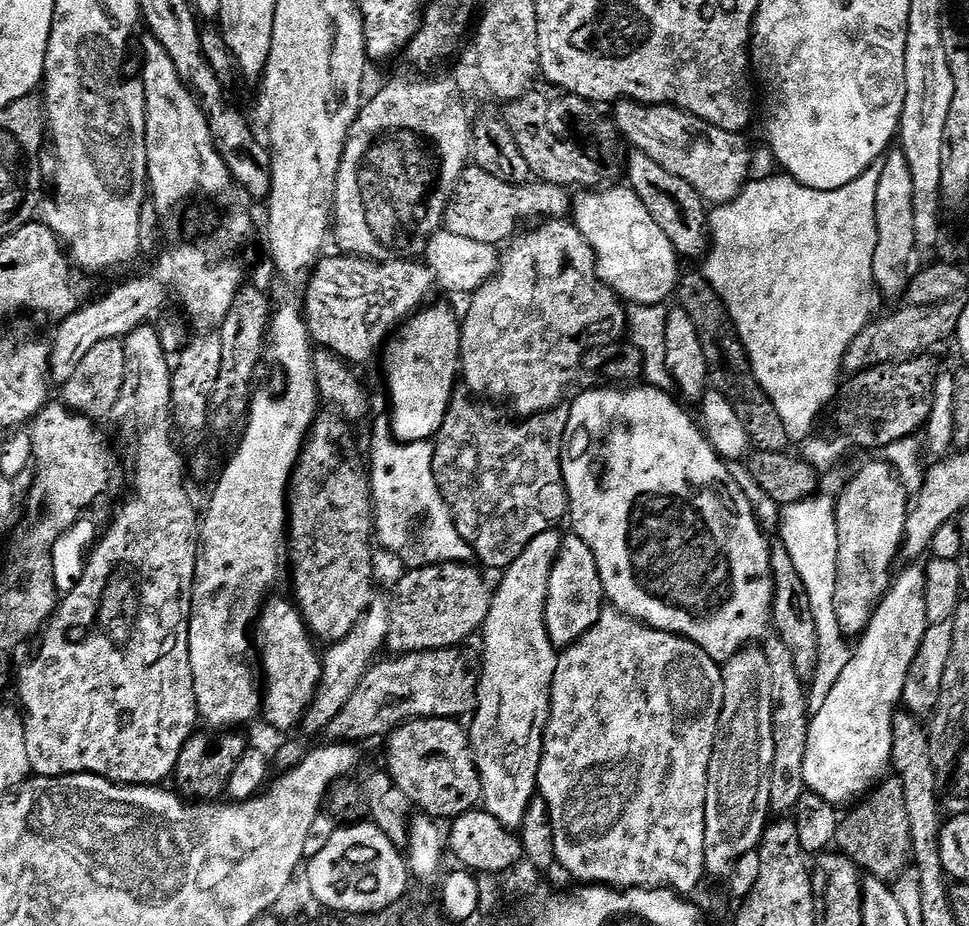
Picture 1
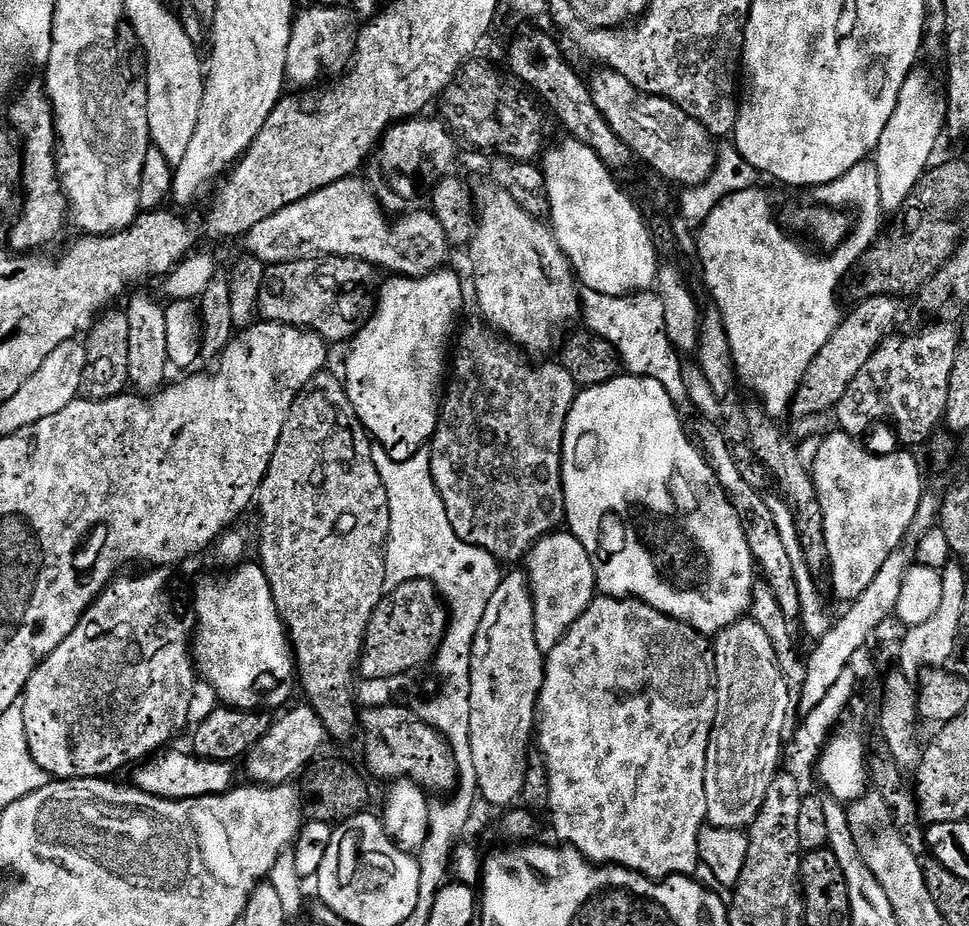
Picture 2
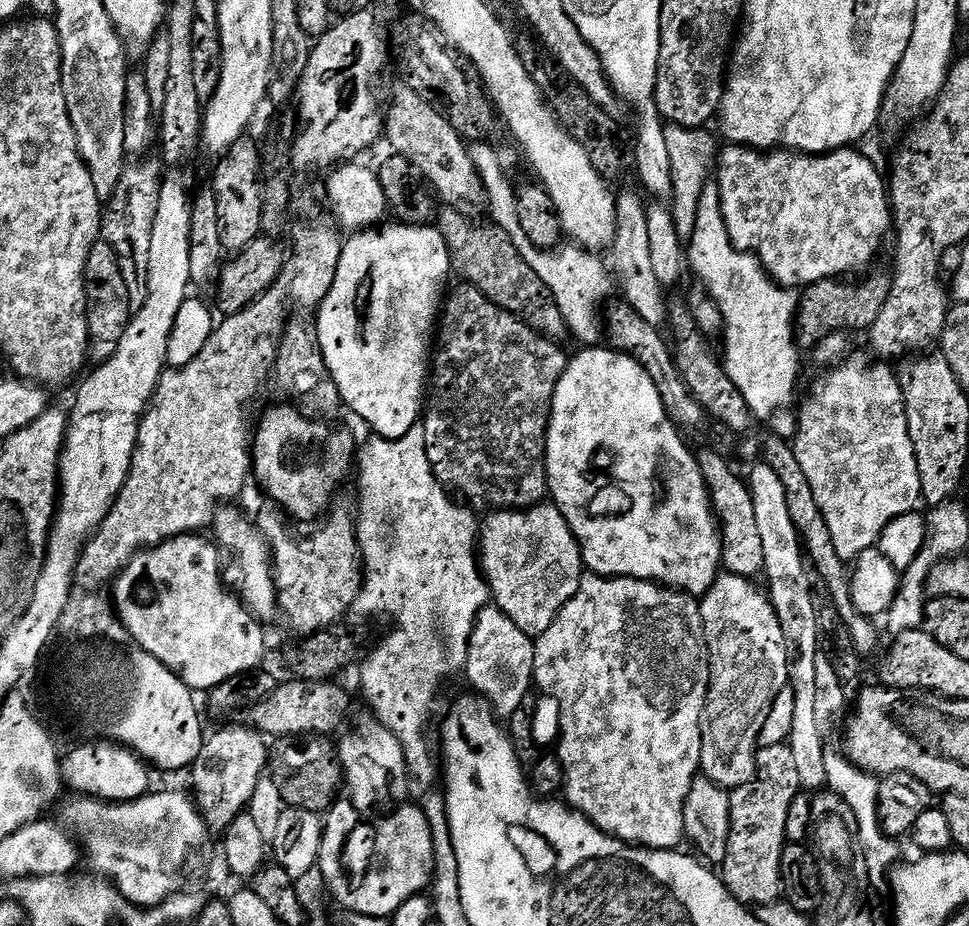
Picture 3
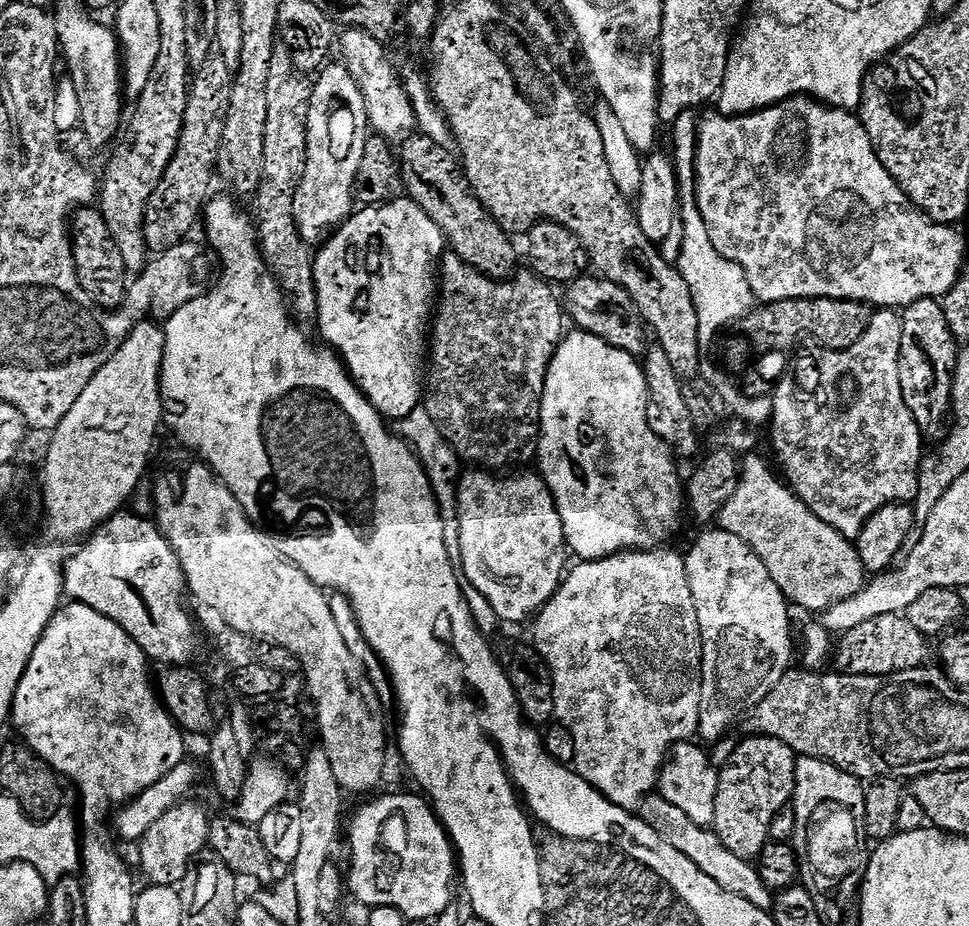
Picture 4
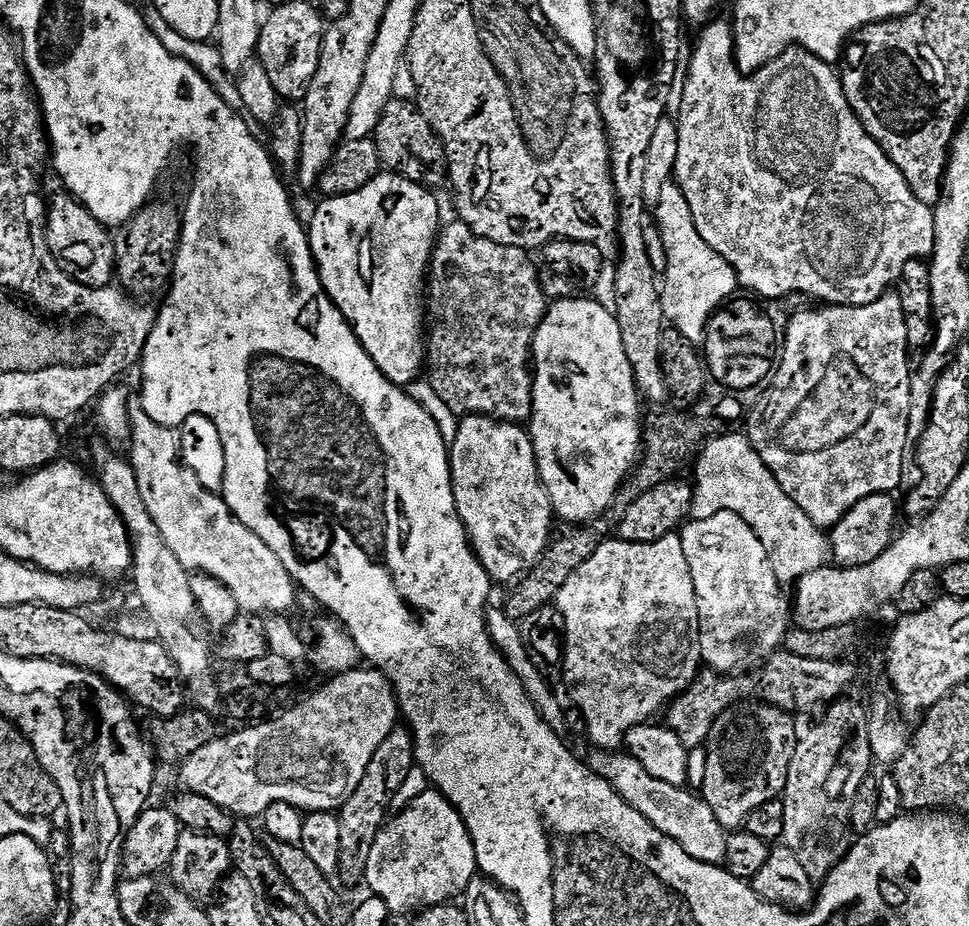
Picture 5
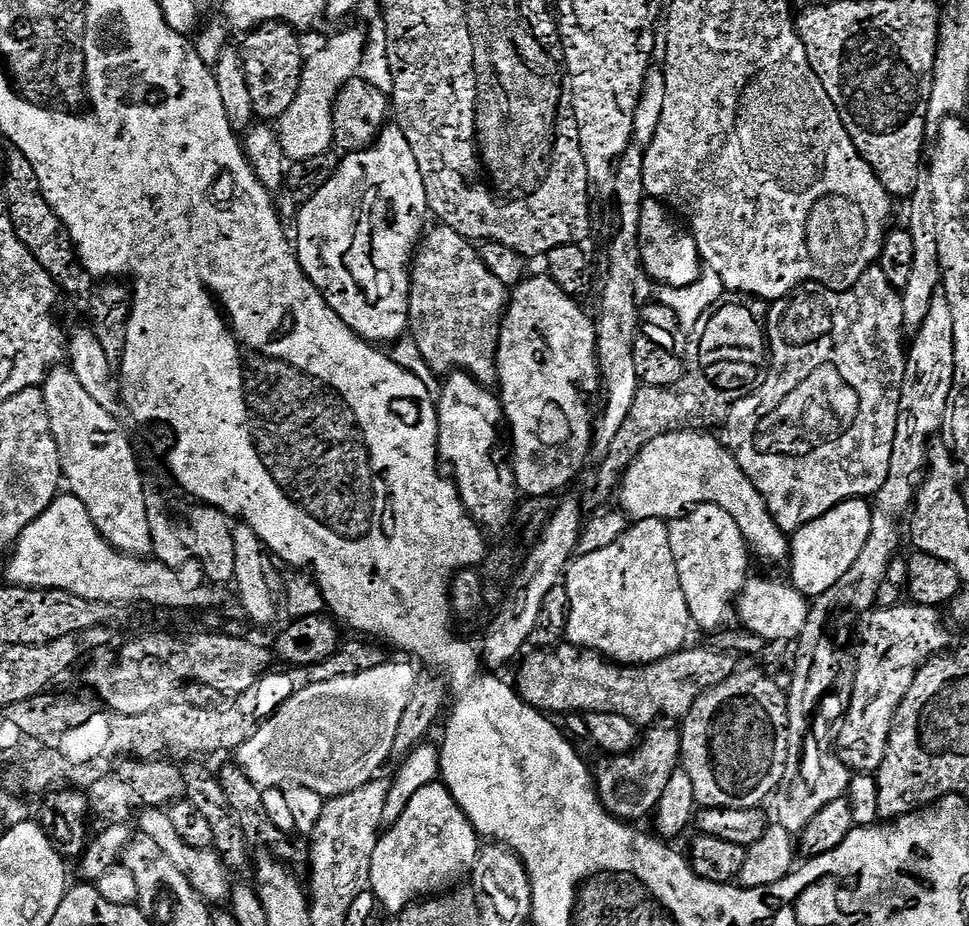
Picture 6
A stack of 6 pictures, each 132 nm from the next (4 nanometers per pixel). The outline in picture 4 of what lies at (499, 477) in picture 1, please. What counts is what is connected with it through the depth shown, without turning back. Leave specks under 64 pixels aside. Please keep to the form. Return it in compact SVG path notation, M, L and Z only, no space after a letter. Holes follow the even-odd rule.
M448 250L445 251L442 259L438 264L438 303L434 308L434 323L430 328L430 367L426 372L426 383L422 388L422 407L428 411L430 414L430 418L434 418L434 422L438 426L438 430L444 435L446 438L446 442L449 446L456 451L457 456L460 457L461 461L470 463L472 466L483 466L488 470L504 470L507 464L520 464L523 460L528 460L537 455L538 452L538 441L540 438L540 403L542 402L542 394L544 393L544 383L546 382L546 374L548 373L548 364L552 361L552 355L556 352L557 345L560 344L562 337L565 335L566 327L564 328L564 320L566 324L566 313L562 307L562 300L559 295L556 296L552 293L554 290L553 285L546 280L540 279L539 276L536 275L531 270L523 270L517 271L515 275L511 278L493 278L491 276L484 276L483 273L478 271L476 268L472 268L462 257L456 255L455 252Z

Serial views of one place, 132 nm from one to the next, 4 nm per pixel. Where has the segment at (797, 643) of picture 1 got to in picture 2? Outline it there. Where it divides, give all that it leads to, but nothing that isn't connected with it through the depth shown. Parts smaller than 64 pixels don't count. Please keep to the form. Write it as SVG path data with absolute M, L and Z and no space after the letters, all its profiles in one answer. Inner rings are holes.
M699 422L700 424L687 425L686 431L689 440L695 444L696 448L702 453L705 460L708 461L710 470L714 470L718 486L726 494L730 506L734 508L738 518L744 524L744 533L746 542L752 551L752 559L755 567L762 571L762 578L774 590L774 598L778 598L778 606L782 606L782 614L790 622L796 622L800 617L799 604L799 584L796 581L796 565L792 564L789 554L786 554L786 548L782 544L782 537L778 526L775 524L775 517L770 512L770 506L767 499L758 490L749 486L742 474L738 471L738 466L732 457L730 440L724 437L720 427L714 422Z

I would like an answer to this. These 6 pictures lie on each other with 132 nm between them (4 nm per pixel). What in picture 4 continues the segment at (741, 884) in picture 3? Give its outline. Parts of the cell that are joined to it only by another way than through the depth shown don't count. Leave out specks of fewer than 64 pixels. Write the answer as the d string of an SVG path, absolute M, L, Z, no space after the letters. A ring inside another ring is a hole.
M753 735L732 752L725 768L719 769L717 800L714 802L714 830L728 850L738 858L755 861L769 843L769 824L780 808L789 807L795 790L797 753L773 736Z

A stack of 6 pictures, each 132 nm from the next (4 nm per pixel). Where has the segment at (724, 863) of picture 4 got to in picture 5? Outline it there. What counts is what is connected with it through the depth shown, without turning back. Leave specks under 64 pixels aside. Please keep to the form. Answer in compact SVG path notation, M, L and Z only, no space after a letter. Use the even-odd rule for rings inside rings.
M592 750L586 756L586 763L588 769L601 776L626 803L634 806L634 810L638 810L646 822L666 834L666 838L678 842L678 846L682 846L690 858L717 866L727 861L729 833L718 822L718 818L714 818L714 810L710 810L708 803L695 791L659 781L624 750Z

